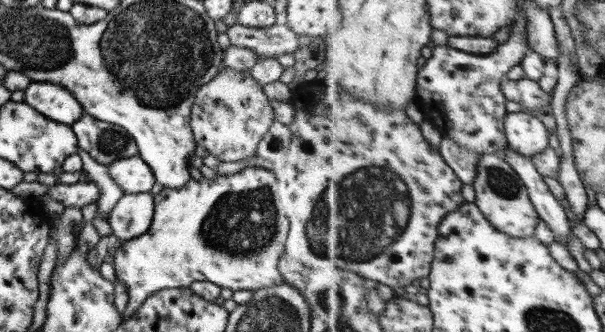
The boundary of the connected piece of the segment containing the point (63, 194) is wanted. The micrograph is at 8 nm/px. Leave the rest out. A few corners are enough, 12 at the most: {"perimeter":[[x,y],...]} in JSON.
{"perimeter":[[94,182],[56,183],[48,187],[50,200],[65,208],[96,202]]}

